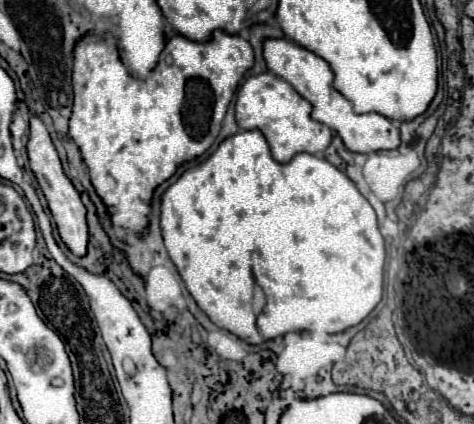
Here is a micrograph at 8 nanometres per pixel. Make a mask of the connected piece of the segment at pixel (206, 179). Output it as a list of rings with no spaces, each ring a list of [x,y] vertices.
[[[240,130],[234,136],[228,136],[226,140],[220,142],[218,150],[214,154],[210,154],[200,166],[188,168],[170,188],[166,188],[166,192],[162,194],[162,200],[160,200],[160,230],[162,230],[164,246],[170,254],[170,258],[174,262],[180,278],[184,280],[188,292],[200,306],[200,310],[204,310],[206,316],[210,316],[210,320],[218,328],[236,334],[238,338],[248,344],[260,345],[264,343],[264,338],[270,340],[270,336],[274,333],[275,337],[280,337],[291,331],[298,332],[298,330],[322,330],[322,332],[330,332],[330,334],[342,332],[342,330],[362,322],[382,298],[382,272],[384,272],[386,250],[384,250],[384,238],[378,230],[376,212],[370,206],[370,202],[358,192],[358,188],[354,186],[354,182],[350,178],[346,178],[346,174],[342,174],[336,166],[332,166],[322,156],[296,154],[294,160],[290,160],[286,164],[274,162],[268,142],[260,130]]]

